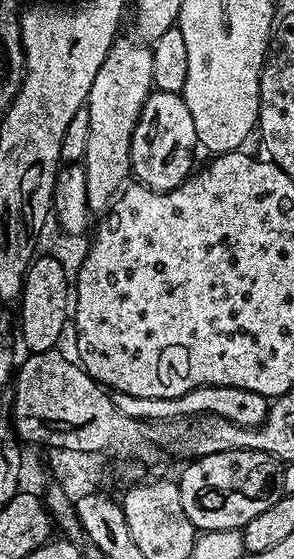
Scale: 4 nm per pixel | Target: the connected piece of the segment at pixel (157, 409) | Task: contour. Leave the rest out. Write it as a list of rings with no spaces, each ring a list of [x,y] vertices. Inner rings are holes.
[[[205,385],[192,389],[177,398],[147,398],[131,396],[118,390],[111,392],[112,403],[125,416],[145,421],[165,421],[173,418],[193,417],[197,414],[213,414],[231,420],[241,427],[261,426],[269,410],[270,401],[250,389],[231,388],[230,385]]]

